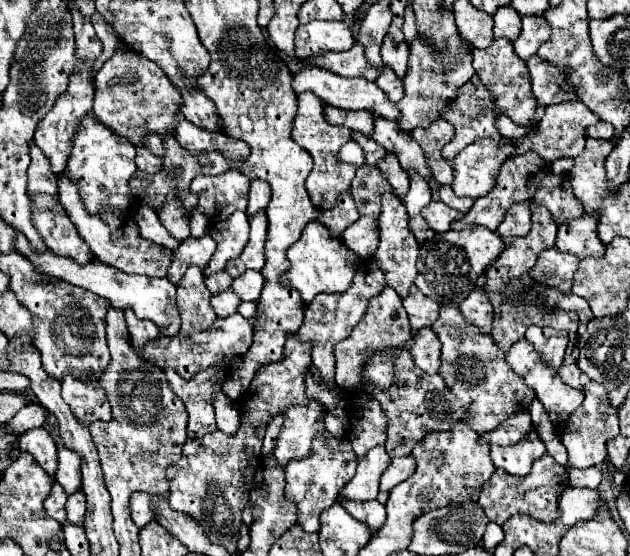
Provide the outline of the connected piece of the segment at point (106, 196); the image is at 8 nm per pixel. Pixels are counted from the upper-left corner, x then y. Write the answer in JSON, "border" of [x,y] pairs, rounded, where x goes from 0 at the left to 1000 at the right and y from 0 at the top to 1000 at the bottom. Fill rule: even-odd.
{"border":[[[144,207],[129,218],[119,239],[116,272],[103,304],[110,308],[110,318],[125,329],[129,362],[135,365],[135,376],[141,383],[160,383],[167,379],[167,372],[179,372],[183,379],[208,376],[211,347],[205,340],[205,322],[217,308],[214,264],[202,250],[179,243],[179,236],[154,221]]]}

